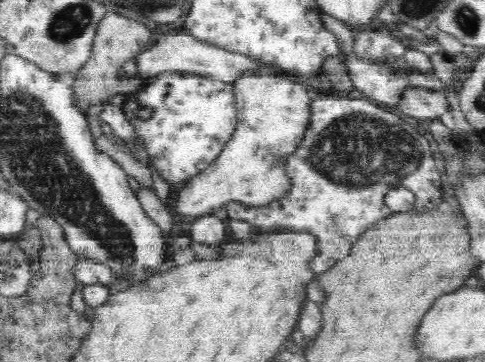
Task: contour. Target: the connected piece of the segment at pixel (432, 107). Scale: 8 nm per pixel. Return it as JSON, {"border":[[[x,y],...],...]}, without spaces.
{"border":[[[412,88],[406,91],[399,109],[417,120],[424,121],[438,119],[447,114],[451,110],[451,102],[443,92]]]}

